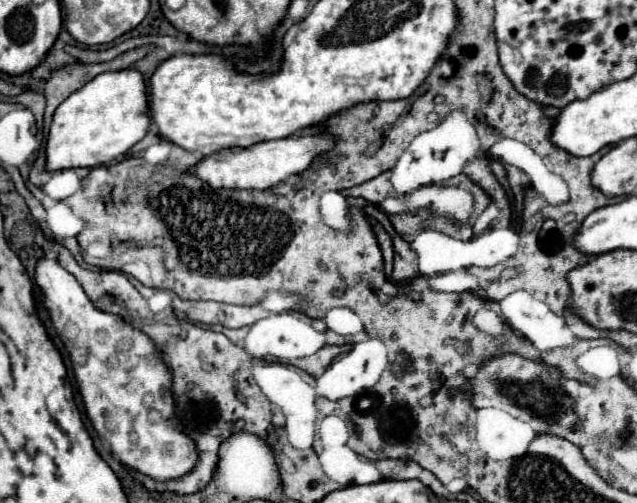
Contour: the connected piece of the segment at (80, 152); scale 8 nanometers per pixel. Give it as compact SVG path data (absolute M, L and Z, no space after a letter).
M122 69L114 73L102 73L94 77L94 81L86 83L78 93L72 93L62 105L58 105L48 141L46 141L46 171L64 171L76 167L100 167L106 163L116 161L122 157L132 145L136 145L150 127L150 113L148 113L148 97L146 97L146 83L136 69Z

